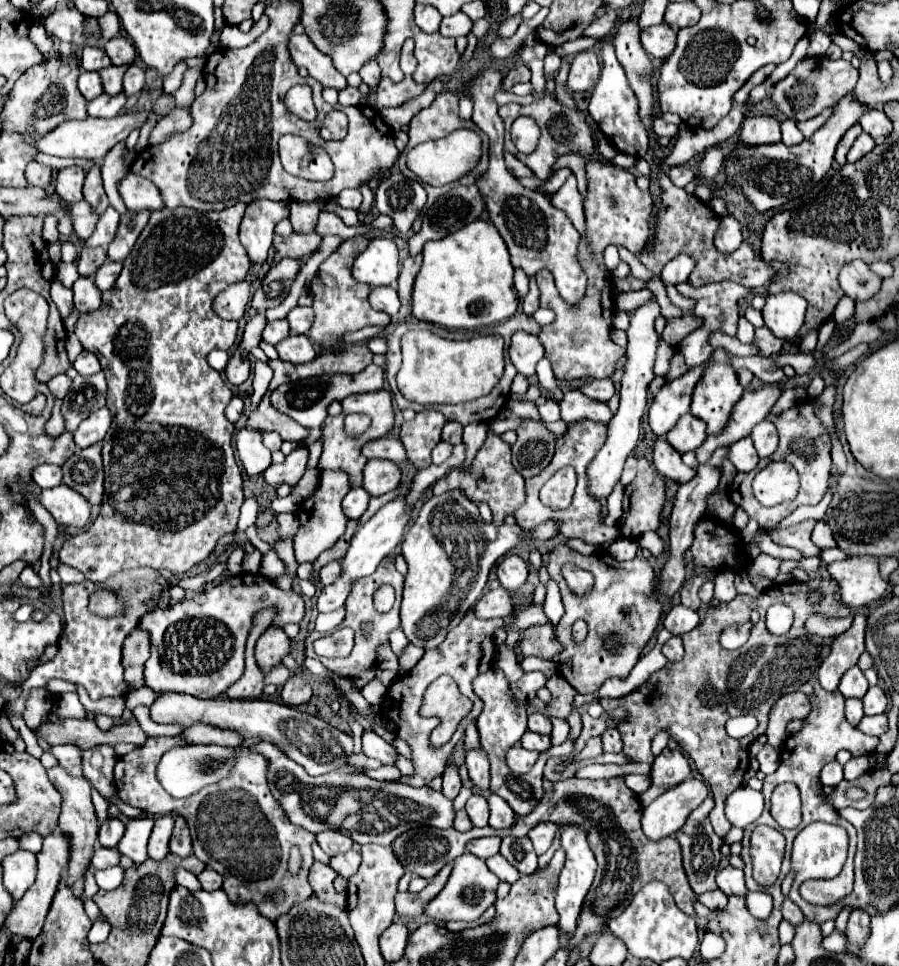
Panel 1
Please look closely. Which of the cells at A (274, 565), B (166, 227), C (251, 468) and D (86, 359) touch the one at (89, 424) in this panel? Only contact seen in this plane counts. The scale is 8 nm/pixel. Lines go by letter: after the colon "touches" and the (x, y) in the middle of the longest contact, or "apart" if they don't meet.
A: apart
B: touches (112, 419)
C: apart
D: apart

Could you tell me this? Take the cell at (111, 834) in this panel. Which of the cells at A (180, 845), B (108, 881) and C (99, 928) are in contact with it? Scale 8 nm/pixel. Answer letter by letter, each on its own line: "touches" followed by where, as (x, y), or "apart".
A: apart
B: apart
C: apart

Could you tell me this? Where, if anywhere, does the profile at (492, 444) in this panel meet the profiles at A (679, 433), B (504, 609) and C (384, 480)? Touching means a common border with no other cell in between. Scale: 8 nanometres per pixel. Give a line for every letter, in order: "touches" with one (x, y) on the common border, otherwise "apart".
A: apart
B: apart
C: apart

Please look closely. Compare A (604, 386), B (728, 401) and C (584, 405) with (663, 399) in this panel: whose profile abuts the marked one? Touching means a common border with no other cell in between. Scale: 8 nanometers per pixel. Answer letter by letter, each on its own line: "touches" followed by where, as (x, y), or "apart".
A: apart
B: touches (694, 387)
C: apart

